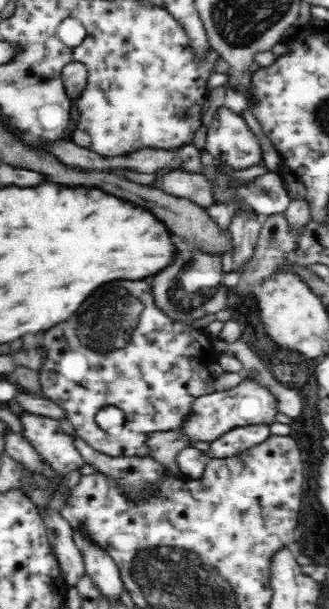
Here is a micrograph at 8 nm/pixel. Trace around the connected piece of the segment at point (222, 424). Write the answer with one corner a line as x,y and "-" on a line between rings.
246,377
232,389
210,392
196,399
190,409
190,418
186,419
184,425
178,430
182,430
188,436
190,446
197,441
210,443
215,442
230,429
251,425
270,425
278,412
278,402
270,387

